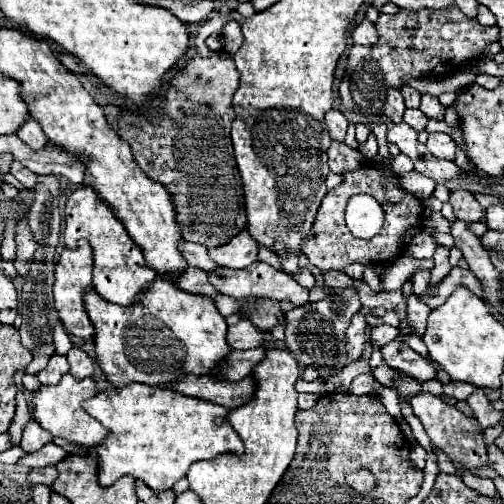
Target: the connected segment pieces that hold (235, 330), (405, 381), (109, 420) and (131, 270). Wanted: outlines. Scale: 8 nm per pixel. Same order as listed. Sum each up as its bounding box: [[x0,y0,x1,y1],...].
[[228,320,264,350],[396,378,422,400],[82,384,244,492],[64,186,156,304]]

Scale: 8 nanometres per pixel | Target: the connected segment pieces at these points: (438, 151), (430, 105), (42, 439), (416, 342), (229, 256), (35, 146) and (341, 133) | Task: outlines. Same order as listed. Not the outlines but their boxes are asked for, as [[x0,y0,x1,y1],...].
[[426,134,456,160],[420,94,444,120],[20,420,54,452],[398,334,428,358],[208,230,258,268],[16,118,48,150],[324,110,348,142]]

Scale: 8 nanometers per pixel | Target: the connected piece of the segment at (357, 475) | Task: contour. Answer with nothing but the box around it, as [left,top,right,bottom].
[346,470,376,494]

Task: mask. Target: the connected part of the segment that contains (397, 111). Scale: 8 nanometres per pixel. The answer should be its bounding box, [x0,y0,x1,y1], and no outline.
[386,88,406,122]

